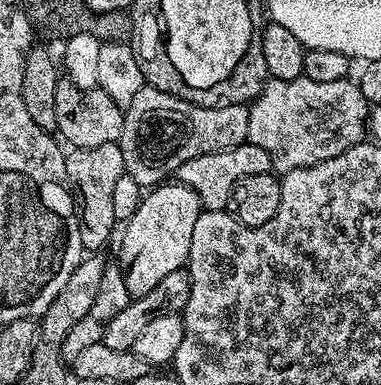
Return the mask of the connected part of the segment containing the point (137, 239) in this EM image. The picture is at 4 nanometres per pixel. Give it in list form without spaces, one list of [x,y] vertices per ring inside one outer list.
[[[161,182],[143,197],[132,217],[123,225],[118,263],[126,278],[126,290],[132,297],[150,294],[166,274],[184,268],[190,254],[194,222],[202,211],[200,196],[190,186],[179,182]]]

